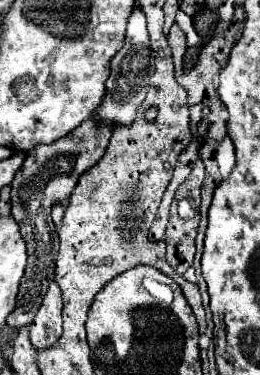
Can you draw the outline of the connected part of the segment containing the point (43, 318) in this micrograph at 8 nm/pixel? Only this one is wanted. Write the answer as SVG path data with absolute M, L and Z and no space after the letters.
M51 279L47 295L45 295L33 323L29 325L29 339L31 339L33 347L39 347L39 349L49 347L61 335L61 309L63 309L61 289L55 283L55 279Z

